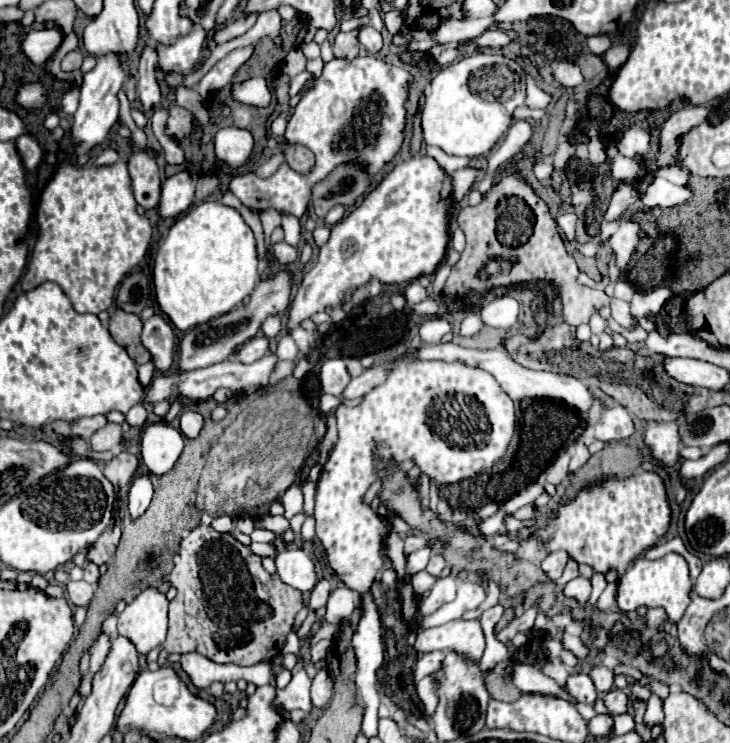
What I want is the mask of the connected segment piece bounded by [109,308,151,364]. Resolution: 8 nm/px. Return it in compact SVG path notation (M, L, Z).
M119 308L111 314L109 318L111 338L119 346L123 346L137 364L147 364L151 360L151 354L147 352L147 348L143 348L139 340L139 332L141 332L141 320L135 314L127 314Z

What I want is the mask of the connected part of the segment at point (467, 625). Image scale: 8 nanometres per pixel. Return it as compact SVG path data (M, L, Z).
M453 620L437 628L427 628L417 636L415 642L417 652L431 652L431 650L451 650L459 652L467 662L477 662L485 650L485 634L481 630L479 620Z

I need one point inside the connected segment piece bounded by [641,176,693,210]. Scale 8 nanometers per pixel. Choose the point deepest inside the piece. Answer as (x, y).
(661, 194)

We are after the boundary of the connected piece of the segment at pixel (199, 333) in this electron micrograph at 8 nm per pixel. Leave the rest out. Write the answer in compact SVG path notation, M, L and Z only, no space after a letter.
M287 270L275 274L269 280L261 280L253 290L247 308L239 306L219 318L213 318L189 330L183 336L181 346L179 346L179 370L195 370L195 368L205 368L205 366L223 362L233 350L237 350L241 344L245 344L249 338L253 338L259 332L263 320L269 314L285 312L285 308L289 306L289 294L291 294L291 274Z

